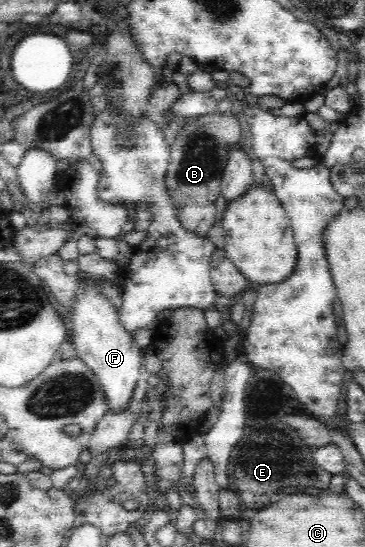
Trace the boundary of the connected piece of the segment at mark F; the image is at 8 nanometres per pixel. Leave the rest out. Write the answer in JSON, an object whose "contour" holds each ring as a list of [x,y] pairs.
{"contour":[[[80,284],[79,292],[74,309],[69,316],[70,322],[73,323],[71,335],[76,356],[99,381],[105,393],[107,411],[111,411],[112,414],[131,411],[129,406],[139,380],[139,368],[144,360],[141,355],[143,350],[137,347],[133,336],[123,329],[115,307],[96,288],[84,289],[84,284]]]}

